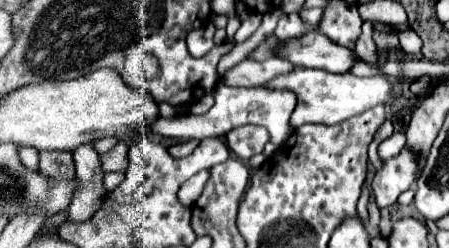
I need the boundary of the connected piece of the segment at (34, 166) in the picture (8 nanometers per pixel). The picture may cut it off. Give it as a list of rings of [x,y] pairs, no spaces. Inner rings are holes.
[[[19,146],[19,156],[21,162],[29,168],[29,170],[39,170],[39,152],[31,146]]]

